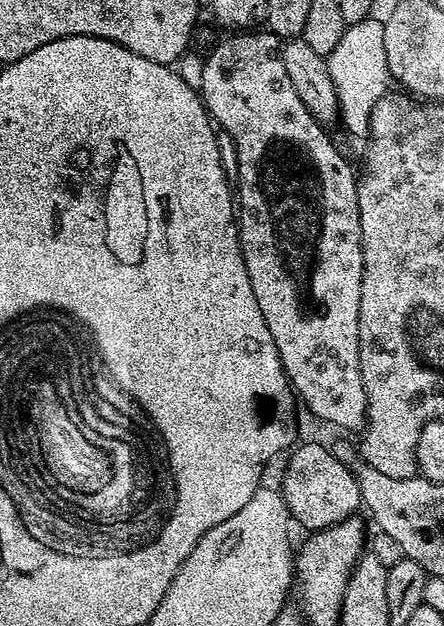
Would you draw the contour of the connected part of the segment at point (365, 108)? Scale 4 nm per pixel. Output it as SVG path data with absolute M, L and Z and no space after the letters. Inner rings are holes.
M369 17L357 23L347 24L342 33L342 41L334 45L327 55L330 81L334 81L334 89L338 93L340 106L339 120L352 135L367 136L370 129L370 117L374 113L374 105L383 95L389 94L390 76L386 65L386 33L384 19Z

